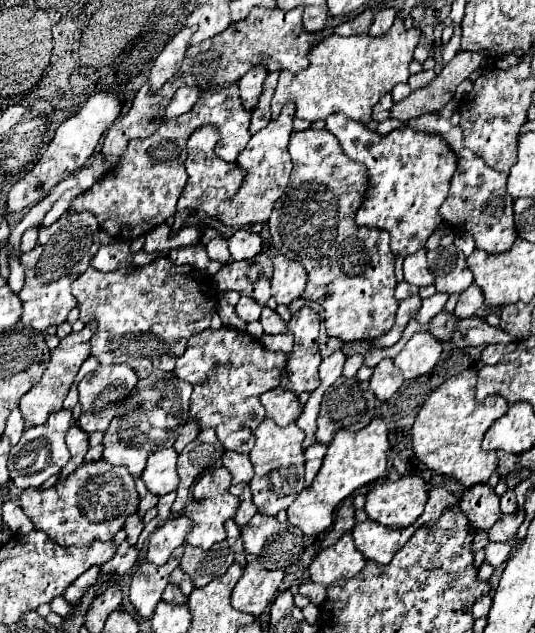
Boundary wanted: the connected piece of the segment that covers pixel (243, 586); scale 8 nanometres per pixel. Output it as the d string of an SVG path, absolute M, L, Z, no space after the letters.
M247 554L247 566L233 588L231 606L239 612L261 616L279 592L283 576L285 572L281 570L267 572L253 554Z

